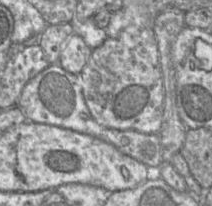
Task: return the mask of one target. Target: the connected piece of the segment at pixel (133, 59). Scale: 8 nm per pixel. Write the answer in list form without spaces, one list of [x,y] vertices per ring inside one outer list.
[[[129,26],[118,37],[107,38],[101,46],[92,51],[81,72],[81,79],[86,105],[99,124],[118,130],[159,134],[164,113],[164,88],[158,41],[153,28]]]

